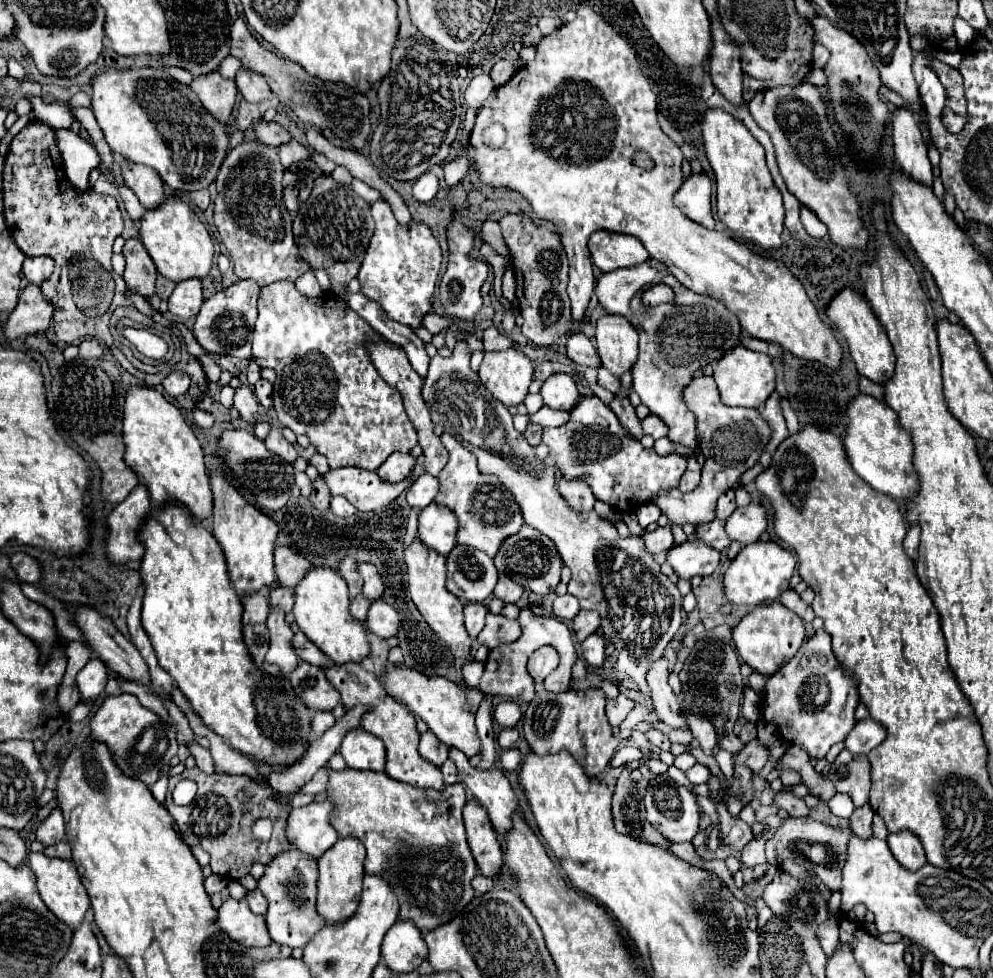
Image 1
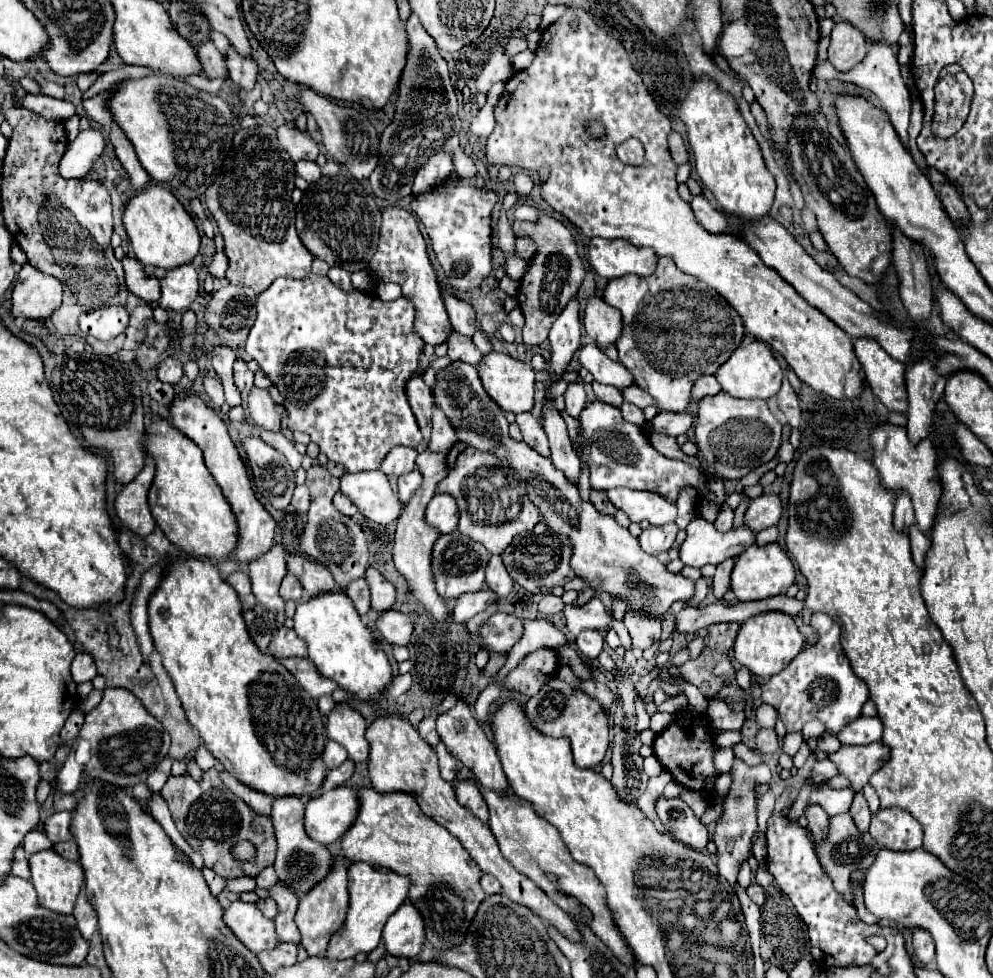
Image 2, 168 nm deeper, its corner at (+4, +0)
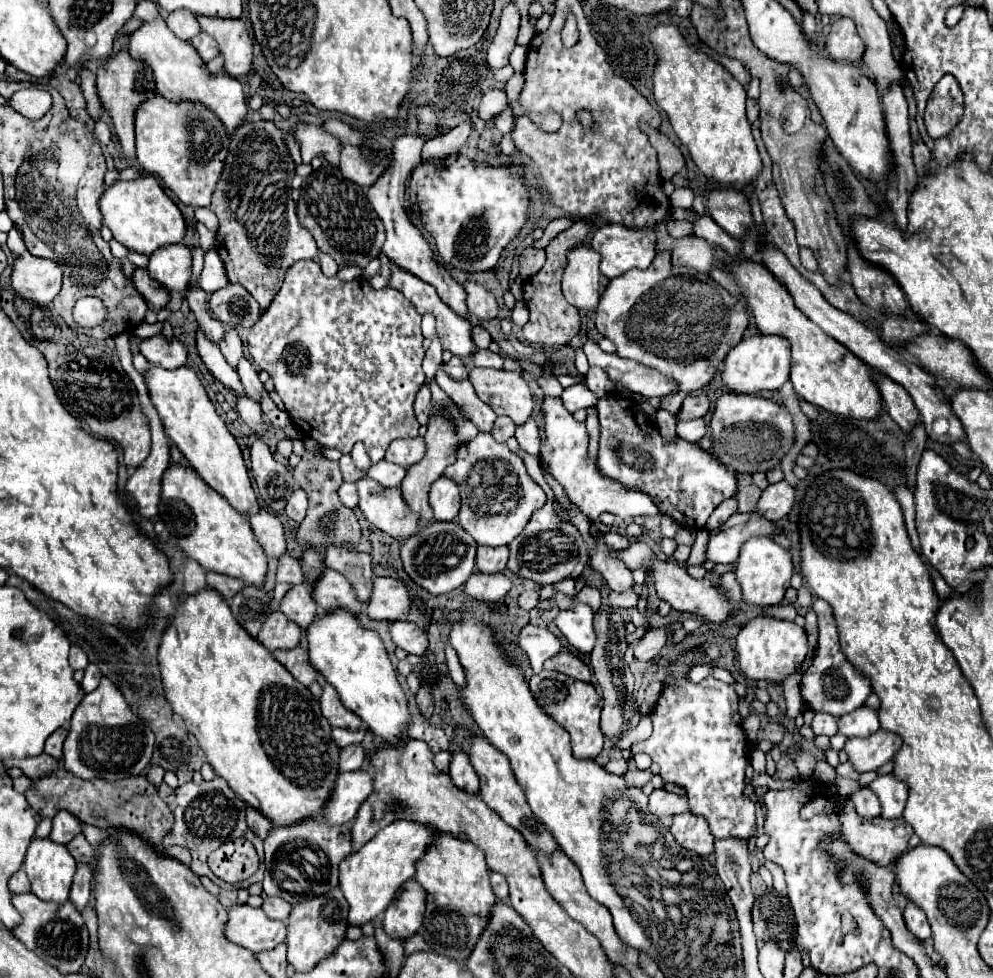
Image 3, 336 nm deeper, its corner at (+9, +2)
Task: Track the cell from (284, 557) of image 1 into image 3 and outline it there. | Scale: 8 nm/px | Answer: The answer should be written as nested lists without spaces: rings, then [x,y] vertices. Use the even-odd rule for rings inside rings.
[[[325,568],[323,574],[313,582],[313,600],[317,604],[317,614],[323,614],[331,608],[347,608],[353,614],[361,612],[361,602],[353,598],[353,588],[347,578],[337,570]]]

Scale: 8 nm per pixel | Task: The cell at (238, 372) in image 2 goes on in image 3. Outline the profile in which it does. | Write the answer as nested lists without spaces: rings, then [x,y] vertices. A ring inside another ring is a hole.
[[[227,330],[219,346],[221,346],[221,354],[225,356],[227,364],[231,368],[237,368],[241,356],[243,356],[243,342],[241,342],[237,330]]]

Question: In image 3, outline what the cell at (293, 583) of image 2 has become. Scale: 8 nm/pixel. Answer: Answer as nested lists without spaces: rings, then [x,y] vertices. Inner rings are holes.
[[[285,554],[285,558],[281,558],[279,568],[277,568],[277,582],[287,582],[291,586],[301,584],[303,582],[303,570],[297,558]]]

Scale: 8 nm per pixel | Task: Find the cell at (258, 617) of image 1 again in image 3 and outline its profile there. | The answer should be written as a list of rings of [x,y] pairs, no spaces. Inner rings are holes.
[[[207,572],[207,586],[209,588],[217,588],[217,592],[229,600],[233,598],[239,590],[245,588],[245,584],[237,578],[231,578],[231,576],[223,576],[223,574],[217,574],[217,572]]]

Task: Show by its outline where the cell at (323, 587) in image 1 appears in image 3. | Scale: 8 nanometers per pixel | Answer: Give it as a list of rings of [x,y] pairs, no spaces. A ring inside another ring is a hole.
[[[335,608],[323,616],[317,616],[305,628],[305,636],[309,642],[309,662],[337,690],[345,708],[355,710],[357,716],[361,716],[361,720],[389,744],[405,738],[405,728],[411,718],[407,710],[407,698],[397,682],[395,670],[379,634],[375,630],[363,628],[359,618],[349,610]]]

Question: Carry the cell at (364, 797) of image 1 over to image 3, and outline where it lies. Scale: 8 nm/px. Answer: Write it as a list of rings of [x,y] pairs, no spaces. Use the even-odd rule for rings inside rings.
[[[437,830],[433,842],[415,862],[413,878],[427,892],[427,910],[419,930],[421,936],[433,952],[457,962],[465,962],[487,924],[489,906],[497,900],[489,884],[489,868],[485,864],[485,856],[471,842]]]

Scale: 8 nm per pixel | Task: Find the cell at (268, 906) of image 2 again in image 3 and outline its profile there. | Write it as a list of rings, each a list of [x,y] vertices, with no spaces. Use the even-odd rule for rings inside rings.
[[[267,896],[265,902],[263,902],[263,906],[261,906],[261,910],[271,920],[285,920],[289,916],[289,912],[291,912],[291,904],[285,902],[283,898],[277,898],[277,896],[271,898],[271,896]]]

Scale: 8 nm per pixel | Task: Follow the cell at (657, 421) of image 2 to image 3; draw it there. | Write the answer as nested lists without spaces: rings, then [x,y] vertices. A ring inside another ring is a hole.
[[[697,394],[697,396],[687,396],[681,410],[677,412],[677,420],[695,420],[703,418],[709,412],[709,398],[707,394]]]

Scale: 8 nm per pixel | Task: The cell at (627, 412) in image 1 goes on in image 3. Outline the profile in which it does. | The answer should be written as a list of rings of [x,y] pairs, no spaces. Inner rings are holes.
[[[591,366],[587,372],[587,388],[599,398],[607,398],[613,394],[613,382],[605,378],[605,370],[597,370],[595,366]]]

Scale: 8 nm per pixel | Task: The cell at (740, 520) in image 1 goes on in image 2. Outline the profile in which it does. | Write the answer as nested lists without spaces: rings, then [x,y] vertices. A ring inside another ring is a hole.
[[[762,494],[754,498],[744,514],[744,524],[754,532],[760,532],[768,526],[776,526],[782,518],[782,502],[778,494]]]

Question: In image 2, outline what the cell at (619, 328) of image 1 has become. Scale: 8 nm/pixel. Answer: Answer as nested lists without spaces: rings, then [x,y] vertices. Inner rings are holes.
[[[590,296],[584,308],[584,328],[588,336],[602,348],[616,344],[622,332],[622,316],[616,308],[608,306],[600,296]]]

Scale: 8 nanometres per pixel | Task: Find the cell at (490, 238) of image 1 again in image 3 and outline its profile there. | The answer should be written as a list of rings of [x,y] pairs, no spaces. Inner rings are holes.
[[[527,246],[525,252],[519,256],[519,276],[523,280],[537,274],[545,264],[545,250],[537,250],[533,246]]]

